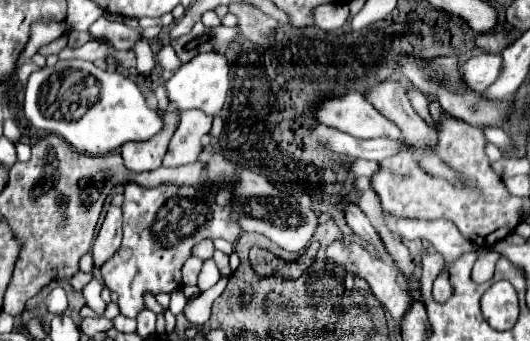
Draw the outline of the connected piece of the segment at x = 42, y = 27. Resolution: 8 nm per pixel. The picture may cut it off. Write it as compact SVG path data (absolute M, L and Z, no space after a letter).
M47 20L47 22L37 22L33 24L33 30L31 30L31 38L27 42L27 48L23 50L21 58L19 58L19 64L25 60L25 58L31 58L39 52L39 48L43 44L49 44L53 40L57 40L61 34L67 32L67 24L65 22L55 22L55 20Z

